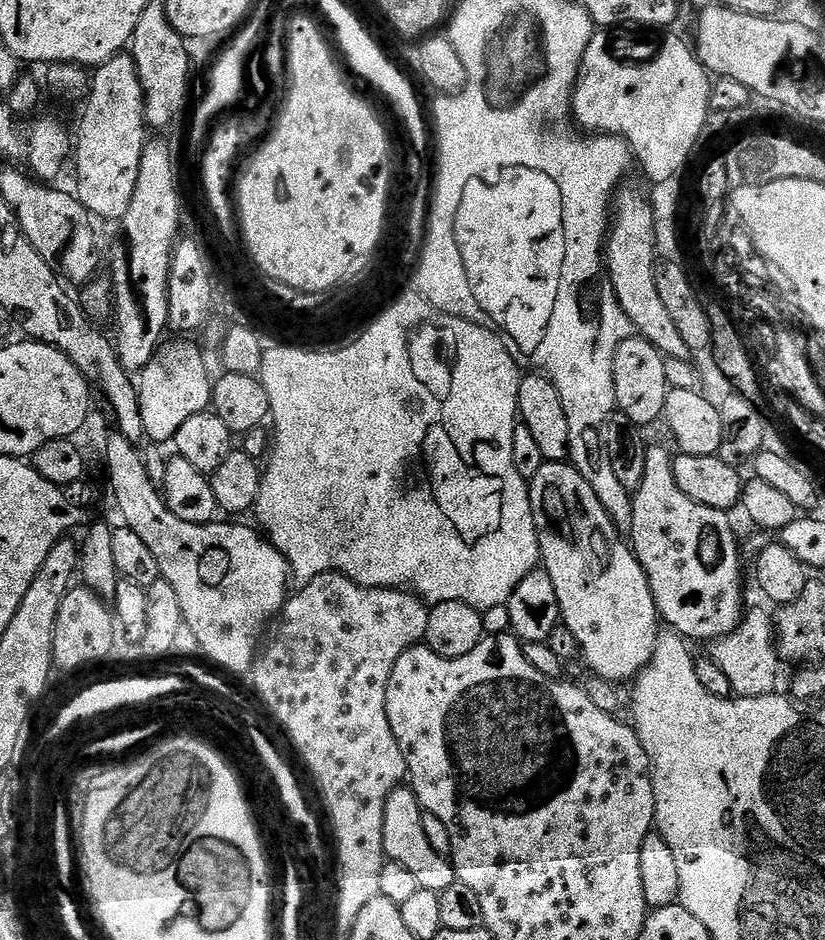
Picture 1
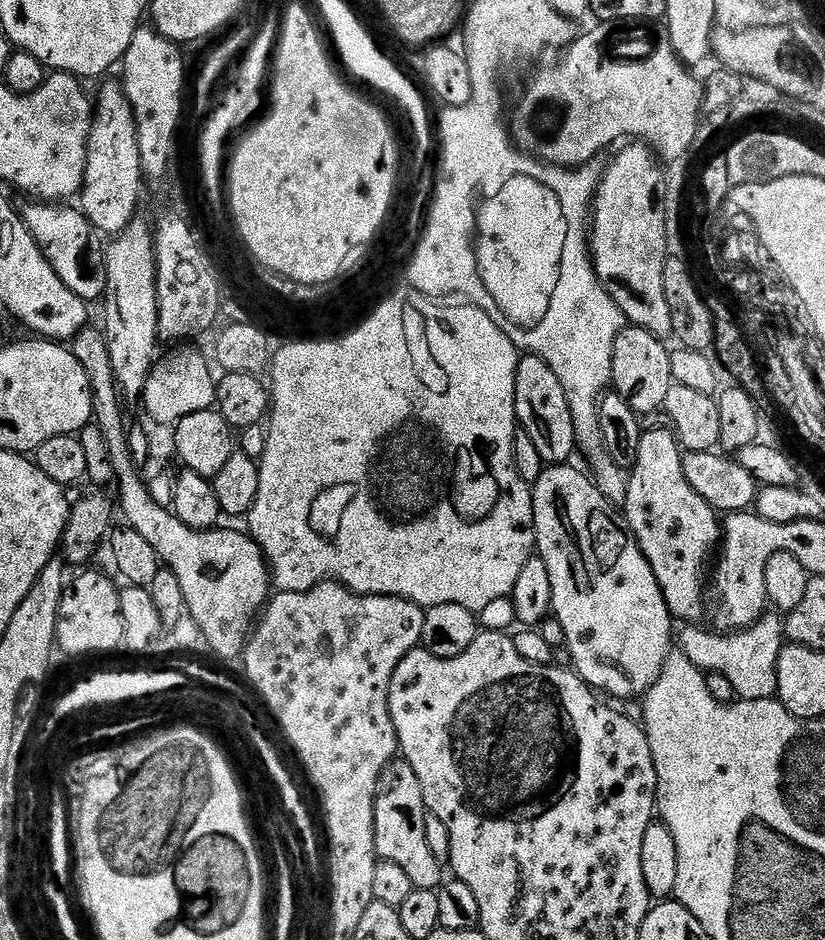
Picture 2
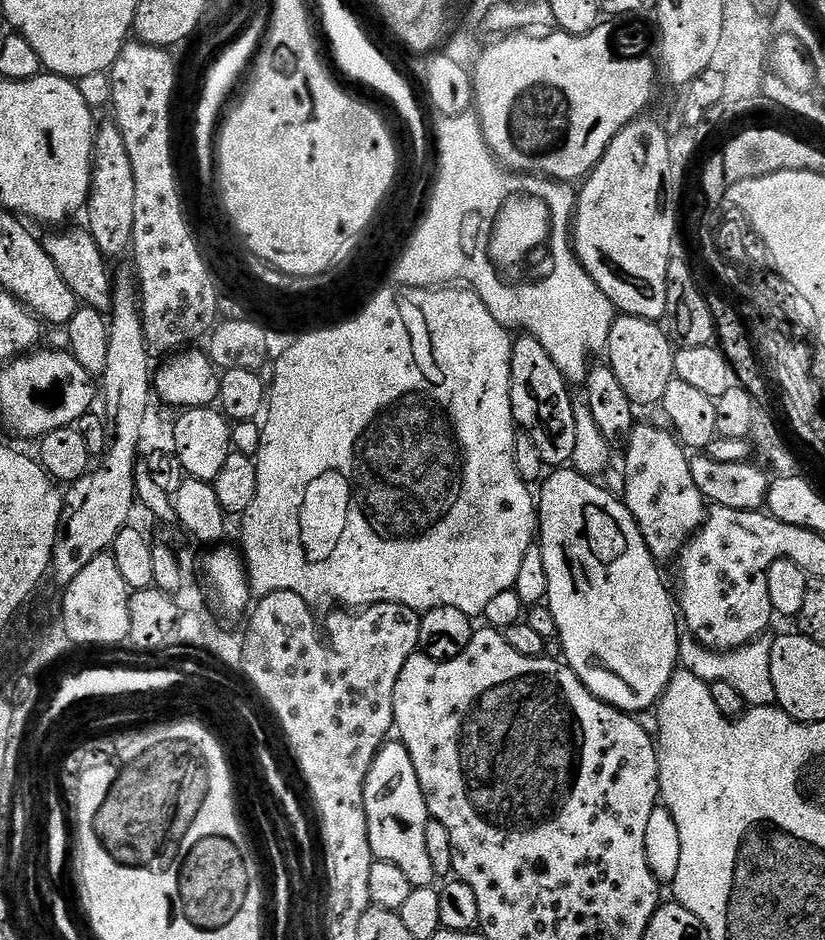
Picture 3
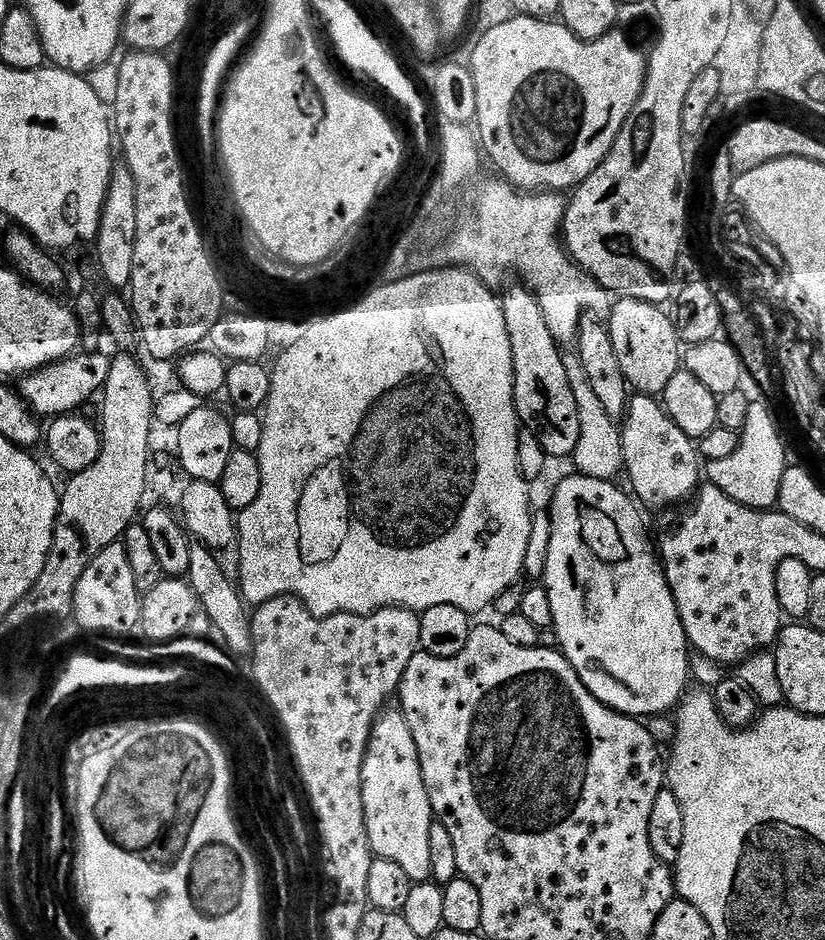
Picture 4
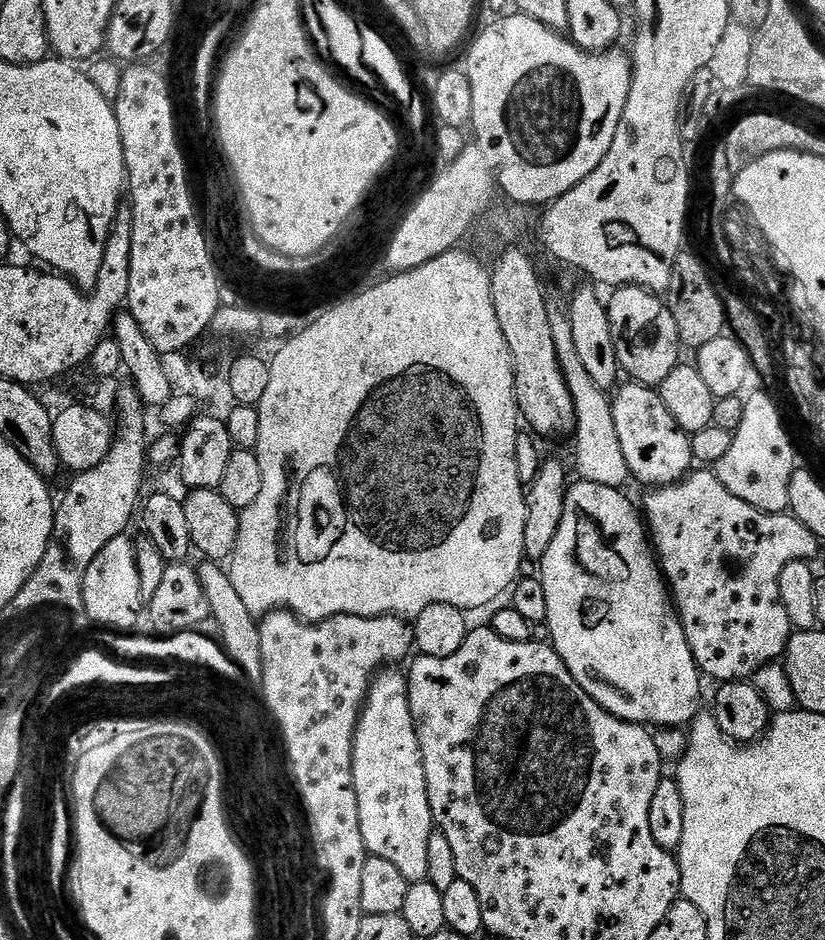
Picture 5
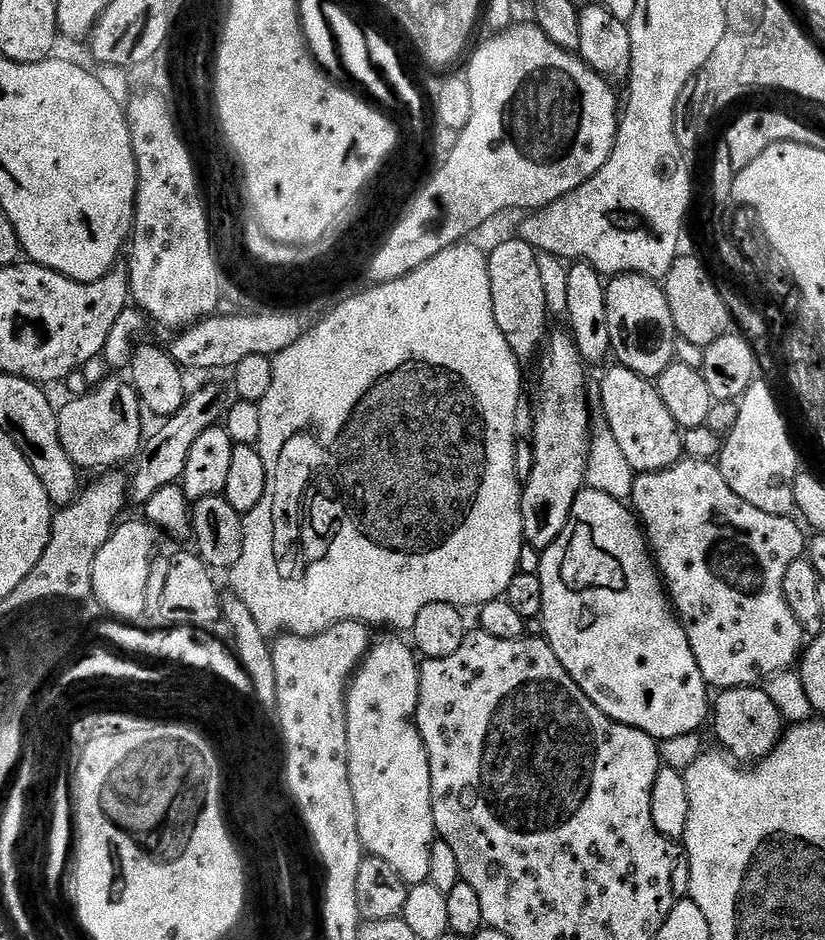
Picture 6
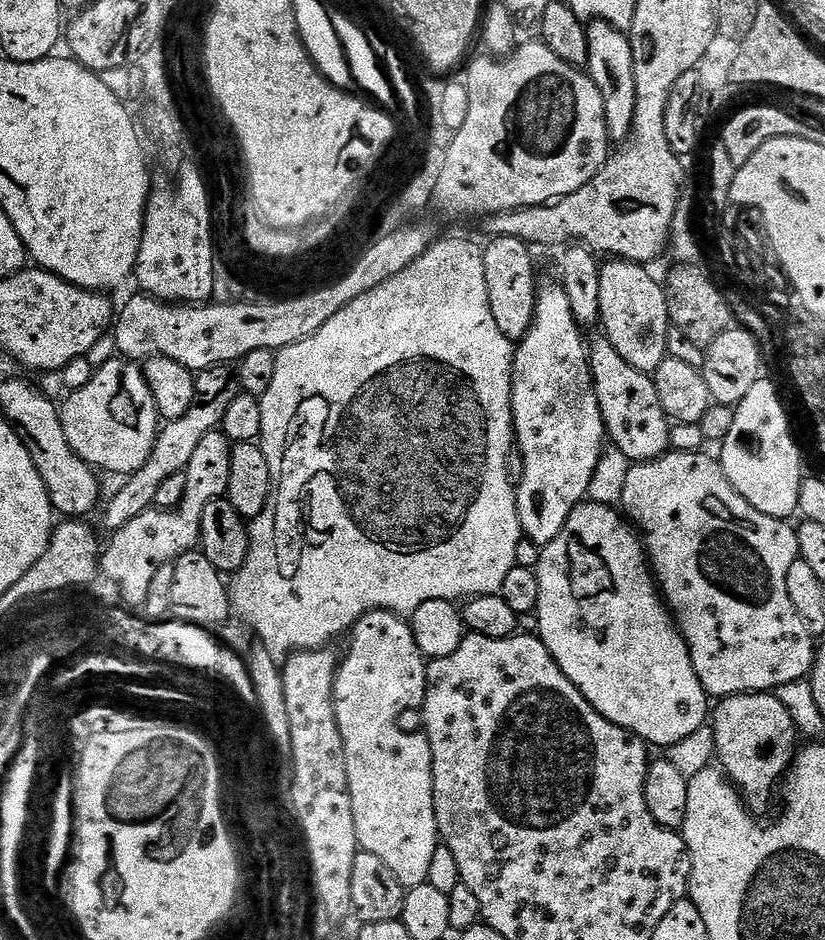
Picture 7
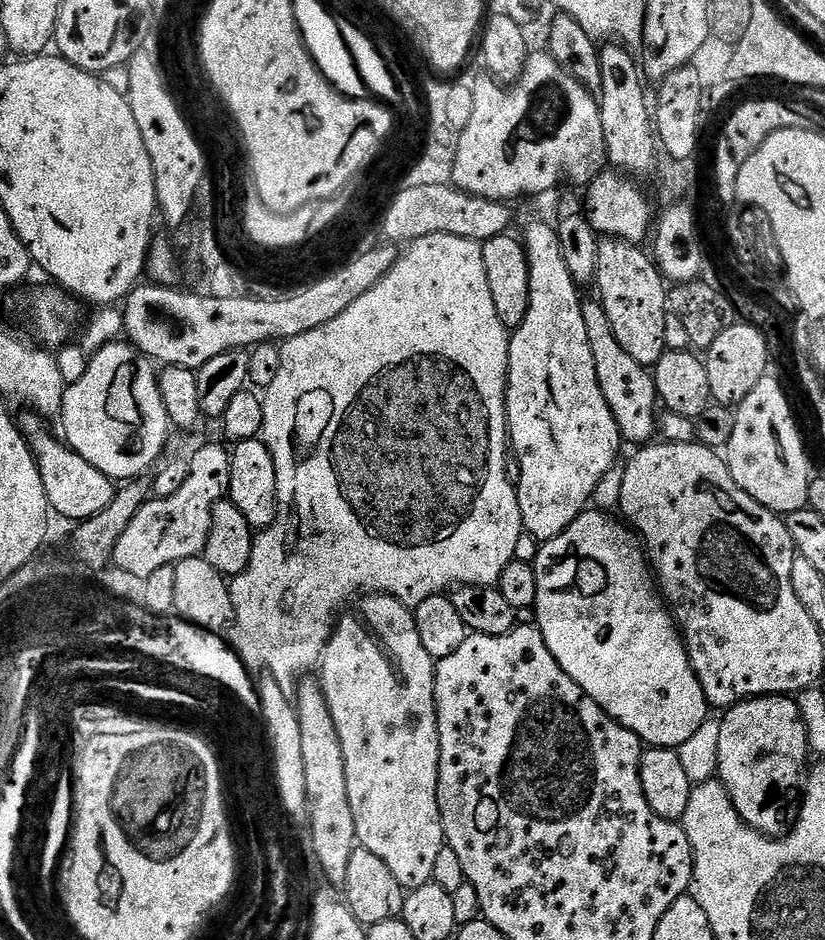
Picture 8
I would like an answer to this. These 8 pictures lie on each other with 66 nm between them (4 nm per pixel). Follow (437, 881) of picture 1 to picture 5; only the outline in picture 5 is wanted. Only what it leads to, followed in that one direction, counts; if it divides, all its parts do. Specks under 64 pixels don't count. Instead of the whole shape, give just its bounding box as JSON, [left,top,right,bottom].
[354,670,434,884]

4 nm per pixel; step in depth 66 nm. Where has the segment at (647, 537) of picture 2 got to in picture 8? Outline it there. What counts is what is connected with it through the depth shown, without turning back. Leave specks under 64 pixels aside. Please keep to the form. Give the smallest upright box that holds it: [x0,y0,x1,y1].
[583,299,658,446]

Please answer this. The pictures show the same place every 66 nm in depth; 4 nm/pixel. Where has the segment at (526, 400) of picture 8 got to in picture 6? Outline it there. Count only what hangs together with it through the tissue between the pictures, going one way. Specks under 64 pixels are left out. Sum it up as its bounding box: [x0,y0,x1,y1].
[520,331,594,549]

